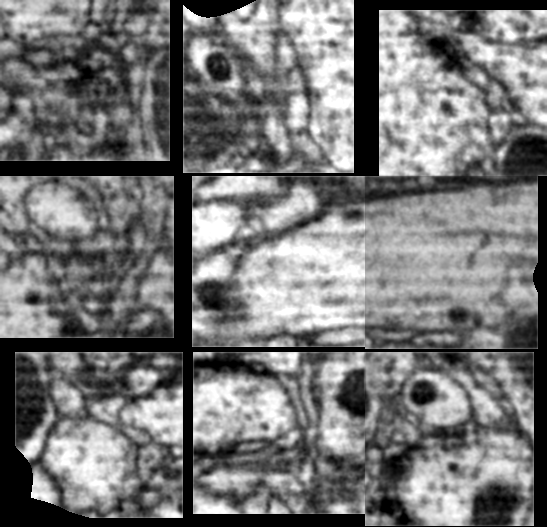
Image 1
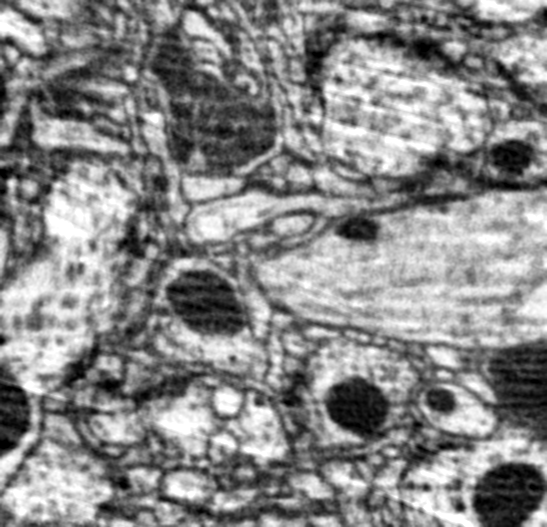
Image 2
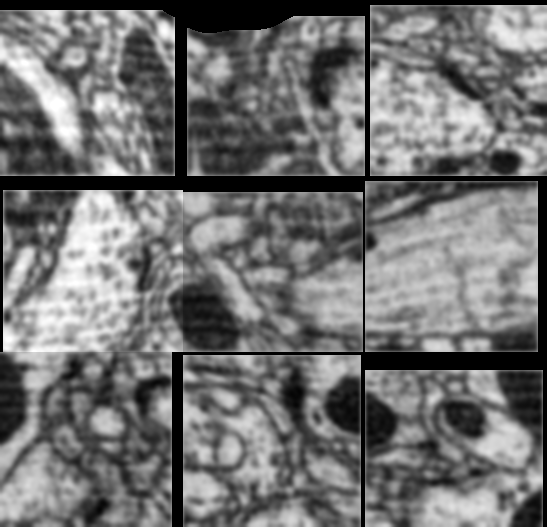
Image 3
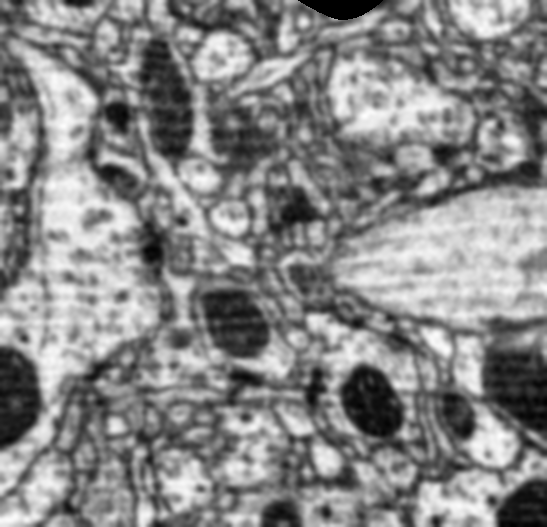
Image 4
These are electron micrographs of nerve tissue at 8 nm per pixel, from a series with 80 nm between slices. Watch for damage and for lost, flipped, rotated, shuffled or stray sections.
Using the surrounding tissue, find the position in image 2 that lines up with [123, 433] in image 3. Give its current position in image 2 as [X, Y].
[127, 441]

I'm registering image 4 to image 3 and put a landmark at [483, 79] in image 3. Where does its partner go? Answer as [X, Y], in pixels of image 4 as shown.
[455, 60]

